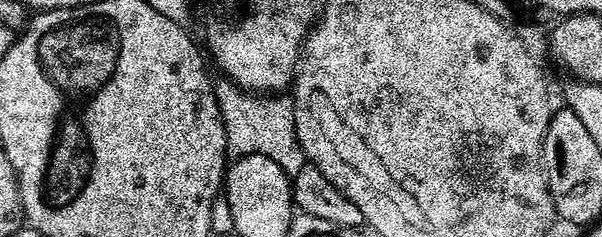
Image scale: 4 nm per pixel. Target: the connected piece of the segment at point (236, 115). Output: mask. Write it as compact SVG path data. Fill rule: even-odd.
M222 75L219 78L213 80L212 92L218 101L220 116L223 117L227 145L225 154L231 160L250 155L268 157L278 162L288 176L296 175L306 165L306 160L294 125L291 96L284 93L257 95L237 86L227 76Z

